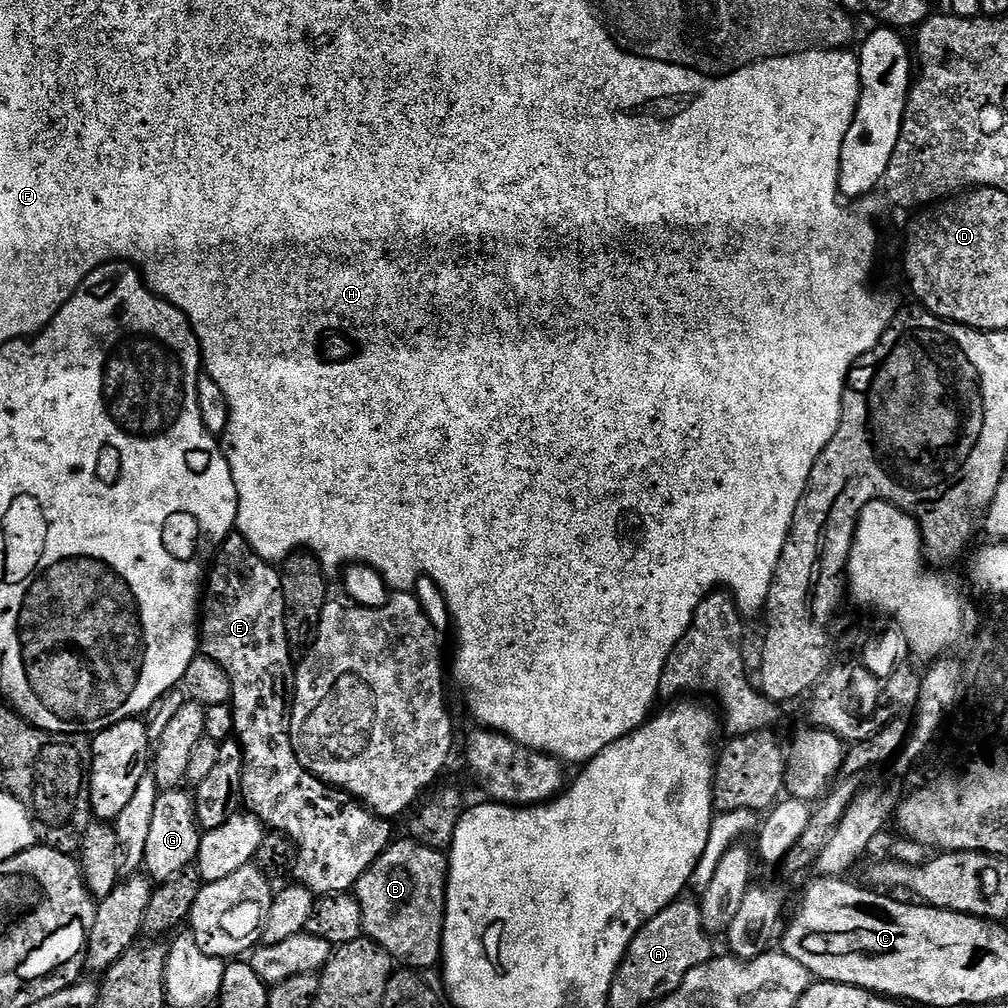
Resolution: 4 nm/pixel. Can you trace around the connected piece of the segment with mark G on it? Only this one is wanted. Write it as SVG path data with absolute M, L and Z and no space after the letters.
M183 787L163 789L158 802L154 802L154 819L150 821L150 835L146 838L143 871L148 879L156 884L164 884L170 878L189 871L196 863L202 829L196 823L196 802L193 793L191 791L184 791Z

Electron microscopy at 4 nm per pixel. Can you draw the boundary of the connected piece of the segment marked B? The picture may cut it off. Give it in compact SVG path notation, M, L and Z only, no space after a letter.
M411 838L397 839L362 874L354 895L362 906L363 935L385 948L397 965L425 970L441 963L444 950L444 897L448 890L448 857L441 849L417 844Z

